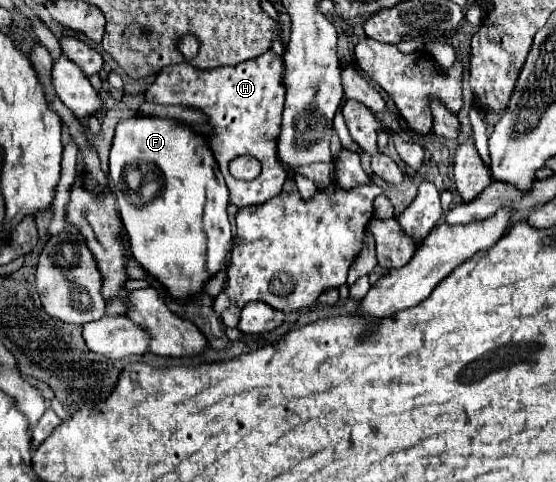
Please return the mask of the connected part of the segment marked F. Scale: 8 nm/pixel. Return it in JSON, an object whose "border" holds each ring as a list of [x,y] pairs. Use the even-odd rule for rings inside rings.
{"border":[[[133,116],[121,120],[115,128],[109,154],[109,174],[135,260],[161,284],[165,284],[173,298],[189,298],[197,292],[203,292],[203,282],[229,266],[229,254],[233,246],[231,224],[227,218],[229,190],[221,178],[221,172],[217,170],[213,150],[205,146],[205,138],[201,138],[199,132],[179,120],[165,120],[157,116]],[[151,172],[153,198],[139,192],[139,186],[149,180],[147,174]]]}

